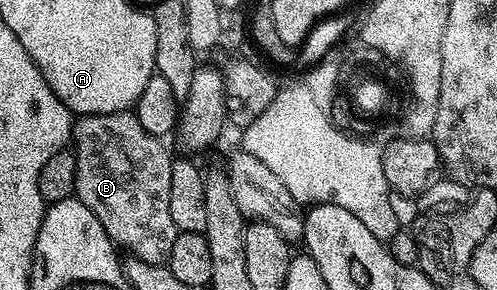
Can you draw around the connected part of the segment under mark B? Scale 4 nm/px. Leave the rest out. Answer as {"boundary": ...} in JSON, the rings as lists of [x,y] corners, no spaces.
{"boundary":[[[134,111],[114,112],[113,114],[101,114],[100,116],[79,116],[73,124],[73,151],[75,153],[75,161],[77,162],[77,182],[75,183],[75,196],[85,206],[89,206],[89,210],[93,210],[93,214],[97,218],[97,222],[101,222],[101,226],[105,230],[105,234],[109,234],[111,243],[120,249],[128,248],[130,255],[136,260],[144,260],[150,264],[163,264],[167,260],[170,251],[173,248],[174,239],[179,234],[179,229],[175,227],[173,222],[173,213],[169,210],[169,182],[173,178],[173,170],[171,162],[172,153],[167,153],[167,148],[162,139],[153,134],[149,134],[141,127],[141,122],[137,122]]]}

